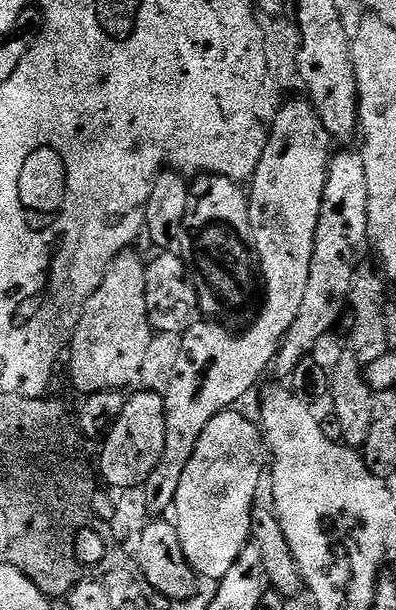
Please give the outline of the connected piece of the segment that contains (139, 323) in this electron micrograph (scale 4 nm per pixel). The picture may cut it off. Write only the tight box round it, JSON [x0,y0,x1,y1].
[68,249,152,396]

